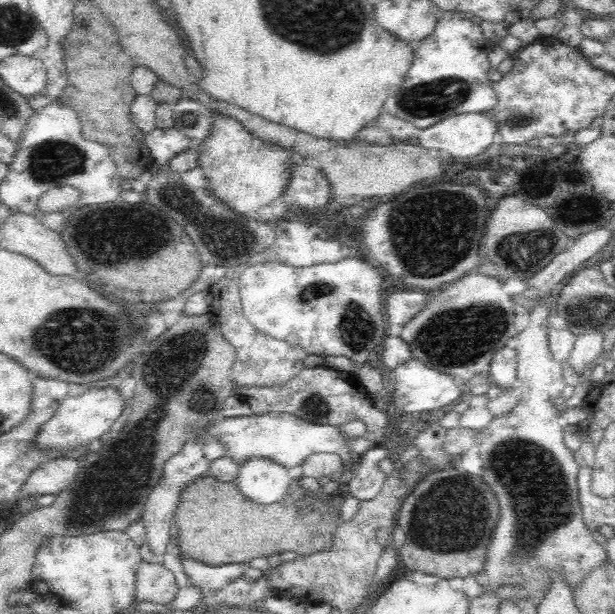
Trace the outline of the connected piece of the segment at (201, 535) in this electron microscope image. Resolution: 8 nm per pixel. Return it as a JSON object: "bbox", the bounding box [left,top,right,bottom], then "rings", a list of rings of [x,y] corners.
{"bbox":[172,474,340,566],"rings":[[[207,474],[201,479],[187,483],[180,490],[177,510],[173,515],[177,534],[172,550],[177,555],[202,562],[207,566],[223,566],[225,564],[250,563],[254,558],[269,557],[272,554],[283,553],[288,550],[293,550],[298,555],[310,555],[328,549],[335,541],[334,534],[340,519],[337,517],[338,515],[329,514],[326,502],[331,500],[331,497],[316,505],[310,505],[303,496],[305,489],[299,485],[297,479],[291,481],[285,496],[279,502],[270,505],[247,502],[239,494],[237,488],[236,483],[217,482]]]}

